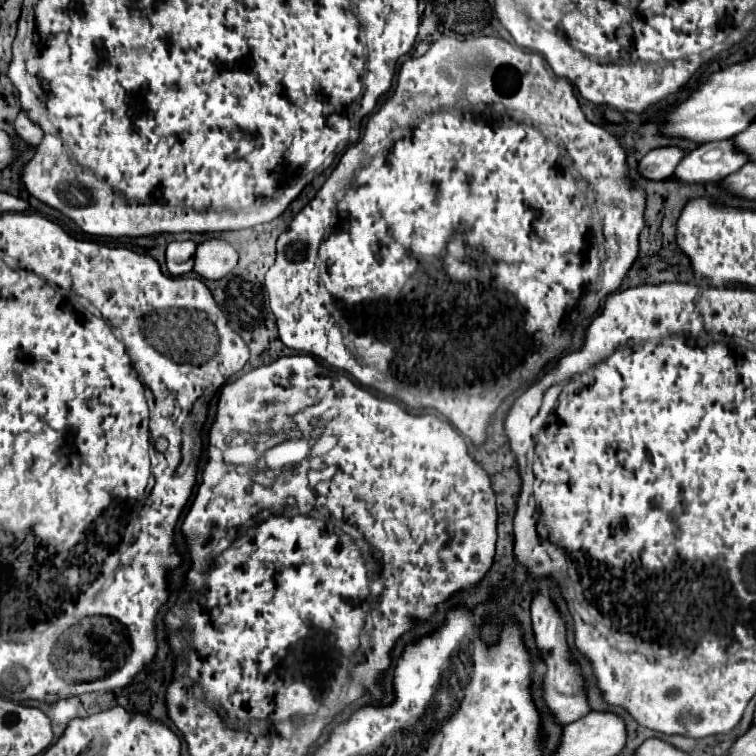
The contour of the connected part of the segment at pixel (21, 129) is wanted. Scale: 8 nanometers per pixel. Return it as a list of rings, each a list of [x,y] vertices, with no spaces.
[[[26,112],[18,114],[18,118],[14,120],[14,130],[26,146],[36,146],[42,140],[42,130],[36,128],[32,120],[26,120]]]

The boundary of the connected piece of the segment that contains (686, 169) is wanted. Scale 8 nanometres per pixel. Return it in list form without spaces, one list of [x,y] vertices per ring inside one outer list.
[[[732,140],[710,142],[688,152],[674,170],[672,178],[680,184],[720,182],[746,164],[746,156],[732,148]]]

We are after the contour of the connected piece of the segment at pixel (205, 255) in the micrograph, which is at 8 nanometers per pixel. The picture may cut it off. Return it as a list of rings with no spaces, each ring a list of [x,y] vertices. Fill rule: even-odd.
[[[212,238],[198,244],[194,254],[194,272],[206,280],[224,278],[238,264],[238,252],[224,240]]]

